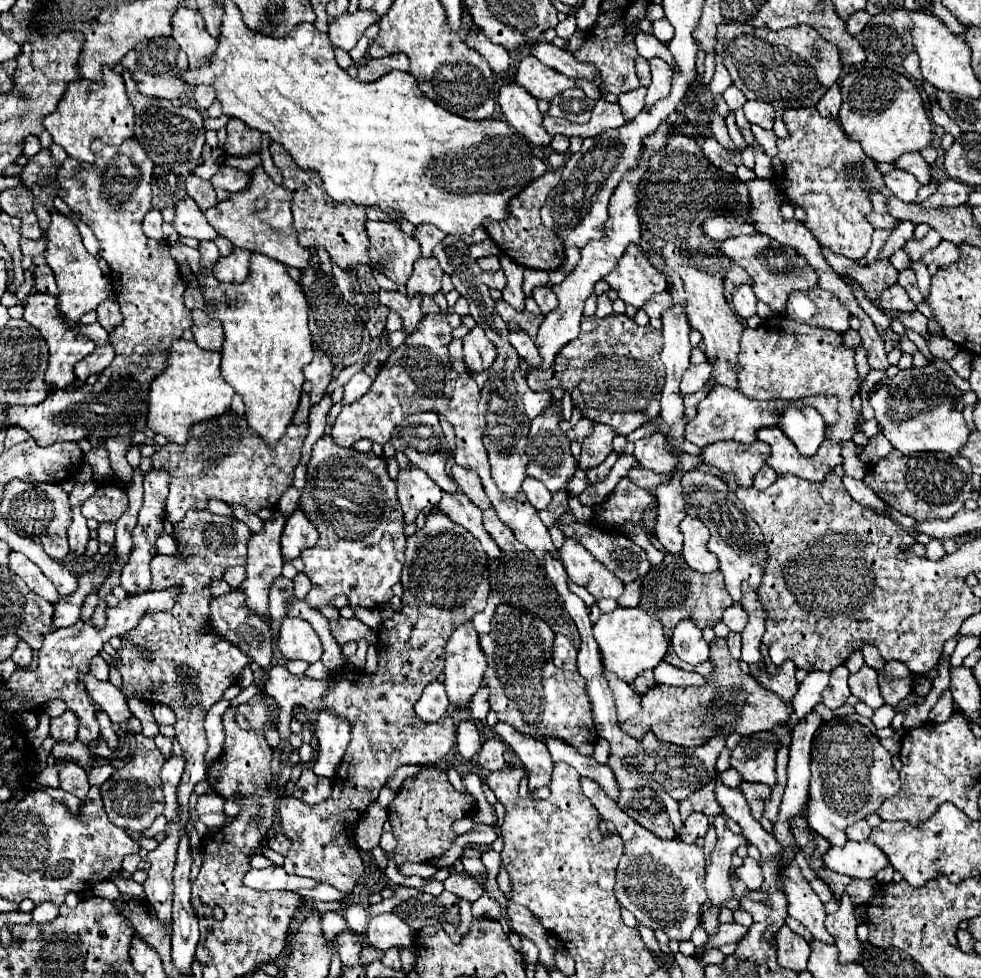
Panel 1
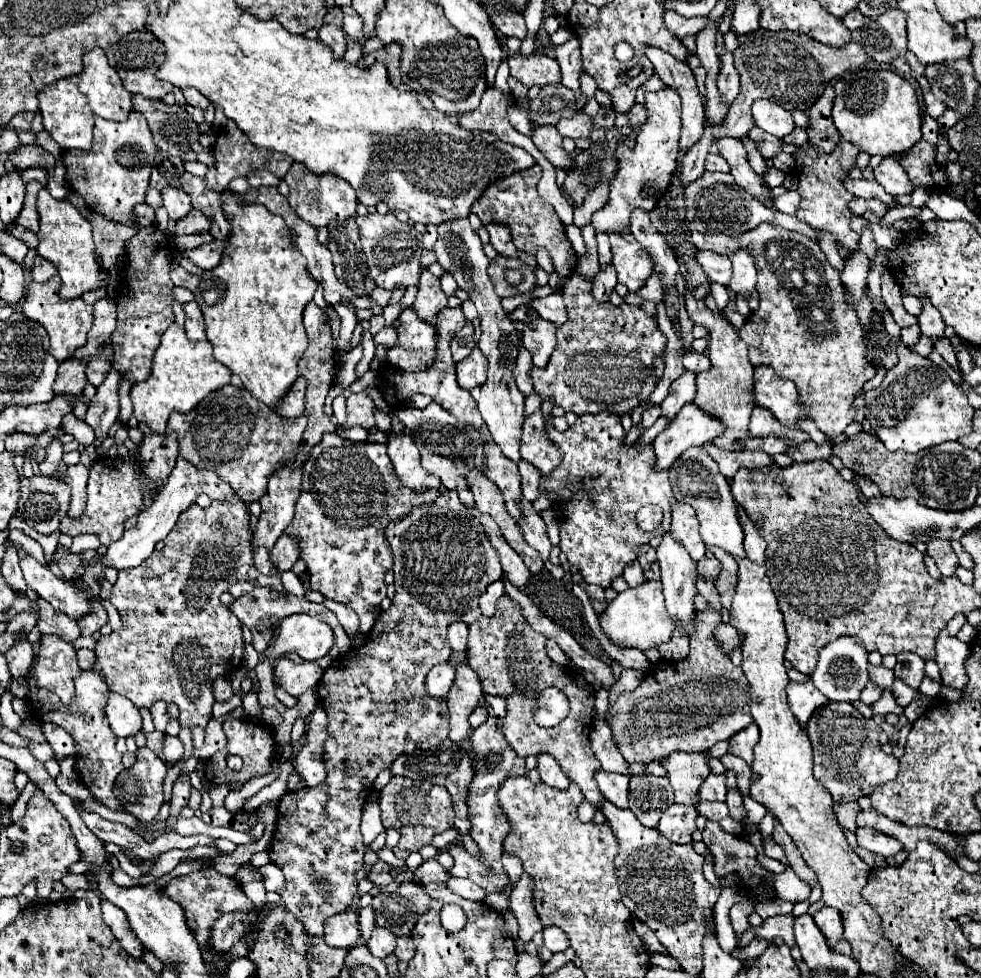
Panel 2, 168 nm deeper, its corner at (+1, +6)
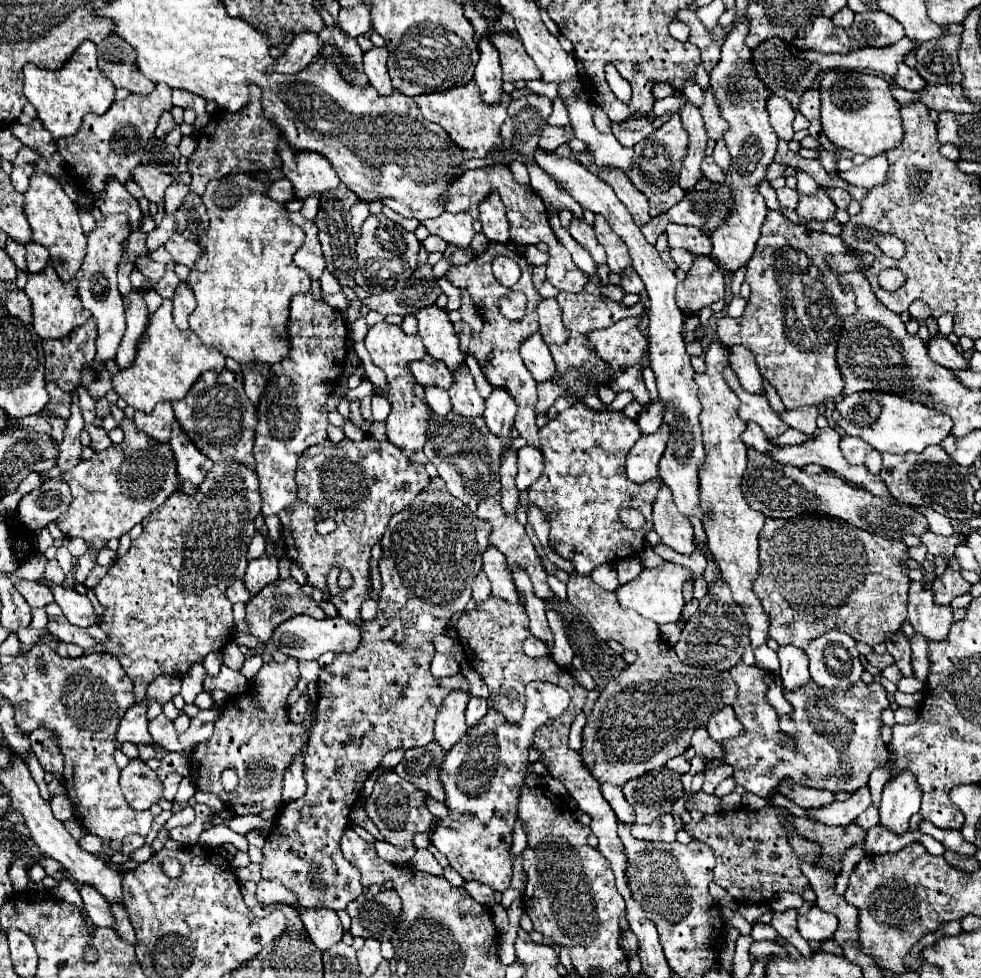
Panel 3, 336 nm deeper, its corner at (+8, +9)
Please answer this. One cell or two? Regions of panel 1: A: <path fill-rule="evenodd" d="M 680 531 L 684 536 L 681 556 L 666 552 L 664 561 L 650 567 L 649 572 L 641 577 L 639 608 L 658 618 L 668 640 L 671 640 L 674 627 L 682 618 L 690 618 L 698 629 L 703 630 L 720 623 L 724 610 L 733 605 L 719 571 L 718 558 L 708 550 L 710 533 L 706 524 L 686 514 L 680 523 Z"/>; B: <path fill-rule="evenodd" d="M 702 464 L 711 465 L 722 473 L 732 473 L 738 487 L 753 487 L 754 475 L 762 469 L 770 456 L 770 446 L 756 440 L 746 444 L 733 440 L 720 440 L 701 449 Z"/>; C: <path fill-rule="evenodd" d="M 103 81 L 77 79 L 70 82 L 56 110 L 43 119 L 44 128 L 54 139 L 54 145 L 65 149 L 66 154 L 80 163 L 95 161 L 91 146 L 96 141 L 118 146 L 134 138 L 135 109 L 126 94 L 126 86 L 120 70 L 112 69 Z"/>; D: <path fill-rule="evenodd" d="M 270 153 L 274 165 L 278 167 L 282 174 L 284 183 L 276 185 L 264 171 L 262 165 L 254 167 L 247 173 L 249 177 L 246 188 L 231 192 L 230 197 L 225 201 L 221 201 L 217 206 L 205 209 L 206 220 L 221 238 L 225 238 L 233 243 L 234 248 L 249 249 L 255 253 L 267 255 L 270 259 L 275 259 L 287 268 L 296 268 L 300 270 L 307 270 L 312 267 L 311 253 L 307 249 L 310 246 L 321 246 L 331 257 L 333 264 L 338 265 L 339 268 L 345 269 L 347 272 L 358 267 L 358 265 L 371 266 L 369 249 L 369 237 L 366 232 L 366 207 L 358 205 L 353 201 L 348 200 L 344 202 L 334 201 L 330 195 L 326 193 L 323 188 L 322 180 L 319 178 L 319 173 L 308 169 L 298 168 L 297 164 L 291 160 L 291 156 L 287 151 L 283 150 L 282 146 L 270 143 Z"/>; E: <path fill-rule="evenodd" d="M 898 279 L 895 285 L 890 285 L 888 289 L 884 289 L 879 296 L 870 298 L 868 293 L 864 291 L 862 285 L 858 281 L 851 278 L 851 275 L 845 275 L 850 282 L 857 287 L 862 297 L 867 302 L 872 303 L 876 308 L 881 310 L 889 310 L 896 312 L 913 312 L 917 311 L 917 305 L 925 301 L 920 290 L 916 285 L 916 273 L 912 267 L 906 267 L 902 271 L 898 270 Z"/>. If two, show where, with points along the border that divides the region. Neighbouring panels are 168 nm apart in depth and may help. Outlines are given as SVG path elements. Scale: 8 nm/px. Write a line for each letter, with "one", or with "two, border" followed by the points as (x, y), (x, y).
A: two, border (680, 556), (690, 567), (700, 572), (718, 570)
B: one
C: one
D: two, border (282, 184), (290, 191), (290, 212), (296, 240), (306, 248)
E: two, border (896, 284), (902, 287), (916, 306)

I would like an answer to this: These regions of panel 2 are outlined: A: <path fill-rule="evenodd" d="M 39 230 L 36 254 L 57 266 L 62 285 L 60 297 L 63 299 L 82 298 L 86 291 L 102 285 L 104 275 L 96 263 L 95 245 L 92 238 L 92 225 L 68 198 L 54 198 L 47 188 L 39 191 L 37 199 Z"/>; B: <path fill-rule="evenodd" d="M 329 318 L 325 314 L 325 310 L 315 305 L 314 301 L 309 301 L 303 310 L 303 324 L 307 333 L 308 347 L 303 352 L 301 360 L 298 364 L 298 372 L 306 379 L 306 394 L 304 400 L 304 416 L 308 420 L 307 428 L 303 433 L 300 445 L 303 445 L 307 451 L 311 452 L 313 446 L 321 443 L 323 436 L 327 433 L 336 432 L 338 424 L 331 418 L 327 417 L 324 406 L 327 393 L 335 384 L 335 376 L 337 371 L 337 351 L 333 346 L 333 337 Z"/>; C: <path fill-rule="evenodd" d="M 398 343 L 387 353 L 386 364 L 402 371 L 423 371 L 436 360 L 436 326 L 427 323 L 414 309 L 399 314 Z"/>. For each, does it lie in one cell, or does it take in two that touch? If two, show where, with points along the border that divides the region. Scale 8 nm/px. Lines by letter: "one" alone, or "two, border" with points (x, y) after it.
A: one
B: one
C: one

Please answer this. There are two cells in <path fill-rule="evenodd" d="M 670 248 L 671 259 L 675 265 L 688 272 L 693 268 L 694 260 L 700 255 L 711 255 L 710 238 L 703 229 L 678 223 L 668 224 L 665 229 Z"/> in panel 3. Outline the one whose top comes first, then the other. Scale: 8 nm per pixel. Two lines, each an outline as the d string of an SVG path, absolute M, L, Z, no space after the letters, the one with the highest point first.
M671 223L665 230L670 249L684 249L697 256L711 255L711 241L704 234L703 229L691 225Z
M670 249L670 254L675 265L686 273L693 268L694 260L697 258L695 253L684 249Z

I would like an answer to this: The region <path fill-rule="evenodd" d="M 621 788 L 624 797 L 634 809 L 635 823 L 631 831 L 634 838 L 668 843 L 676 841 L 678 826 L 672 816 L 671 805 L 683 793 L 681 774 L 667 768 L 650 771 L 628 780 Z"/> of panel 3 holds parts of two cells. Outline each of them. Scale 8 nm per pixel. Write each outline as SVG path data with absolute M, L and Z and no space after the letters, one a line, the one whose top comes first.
M667 768L659 771L646 772L638 777L632 778L622 785L624 797L634 809L635 824L644 825L656 819L662 813L671 813L671 805L675 799L682 795L683 784L681 774Z
M662 813L650 823L639 825L633 823L632 836L641 840L675 842L678 826L672 813Z

